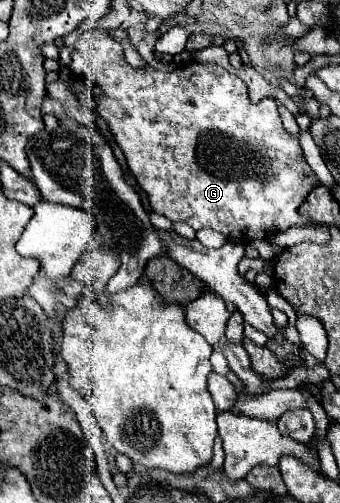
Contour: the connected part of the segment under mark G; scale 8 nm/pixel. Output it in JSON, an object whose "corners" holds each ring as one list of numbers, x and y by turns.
{"corners":[[77,28,70,34,63,38,64,45,69,49,73,49,76,42,76,50,84,52,86,56,86,68,84,68,84,76,88,78,88,82,92,84,98,84,102,90,104,90,104,96,96,98,96,104,98,104,98,114,108,122,110,126,110,132,114,134,118,146,122,148,124,156,126,156,126,162,128,162,128,168,130,172,134,174,138,186,148,194,148,202,152,206,154,212,166,216,168,220,172,222,186,222,188,226,192,226,194,230,202,230,202,228,212,228,220,234,224,234,228,240,234,240,234,242,250,242,250,240,268,240,272,238,276,232,280,230,286,230,290,226,312,226,314,222,306,216,300,214,300,206,304,204,306,196,316,188,320,186,320,180,318,176,314,174,314,170,310,168,310,164,306,162,304,154,302,154,302,148,298,144,298,140,288,134,282,126,282,120,280,120,280,114,276,110,276,102,270,100,270,98,262,98,260,102,252,102,250,96,248,96,248,88,246,84,230,74,228,70,224,70,222,66,218,64,202,64,202,62,192,62,184,68,178,68,174,72,162,72,162,70,156,70,152,66,146,66,146,68,132,68,126,60,124,60,124,50,120,46,120,42,116,42,108,30,99,30,104,28,96,28,93,30,83,30]]}

